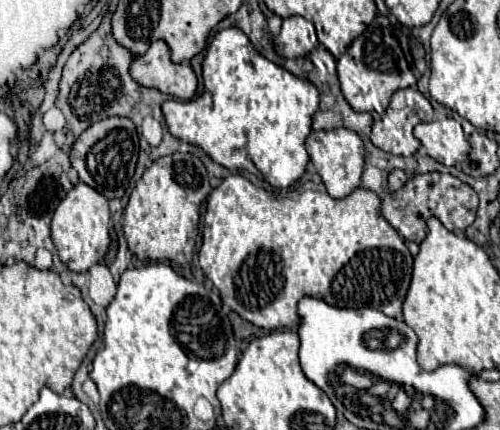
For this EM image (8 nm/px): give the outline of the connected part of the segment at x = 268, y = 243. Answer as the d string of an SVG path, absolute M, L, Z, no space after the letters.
M228 174L222 184L212 190L212 194L208 196L206 202L206 216L204 216L204 228L202 228L202 248L198 250L199 265L202 266L206 278L220 290L222 302L228 304L236 314L240 314L244 320L252 322L258 328L264 330L278 330L278 328L294 328L298 324L298 316L296 316L296 304L304 294L310 296L320 296L324 302L338 306L338 308L376 308L380 312L384 312L386 316L400 316L402 312L402 300L406 296L408 284L410 284L410 276L412 276L412 256L408 252L408 248L404 246L404 240L382 240L382 232L380 232L380 196L372 190L366 190L362 186L354 188L352 194L348 194L346 198L332 198L328 196L324 184L318 182L304 182L298 188L288 192L272 193L254 186L248 178L244 178L242 174Z

